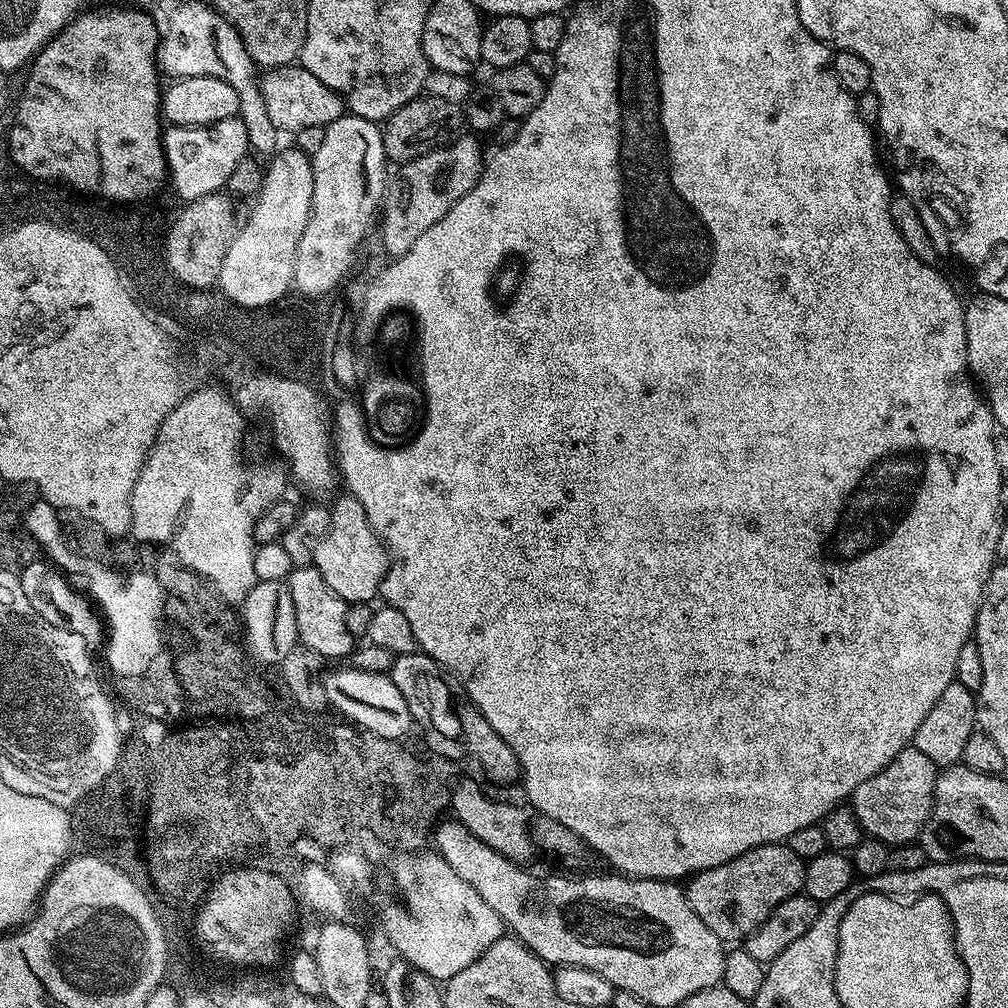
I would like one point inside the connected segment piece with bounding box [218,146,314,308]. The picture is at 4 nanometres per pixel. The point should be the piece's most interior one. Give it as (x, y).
(257, 271)

